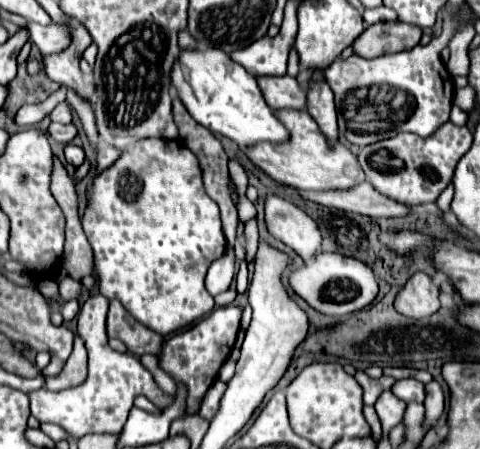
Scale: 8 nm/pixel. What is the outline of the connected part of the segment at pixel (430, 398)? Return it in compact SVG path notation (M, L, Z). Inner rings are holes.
M433 380L425 386L425 408L427 408L427 420L439 420L445 406L445 396L441 386Z

